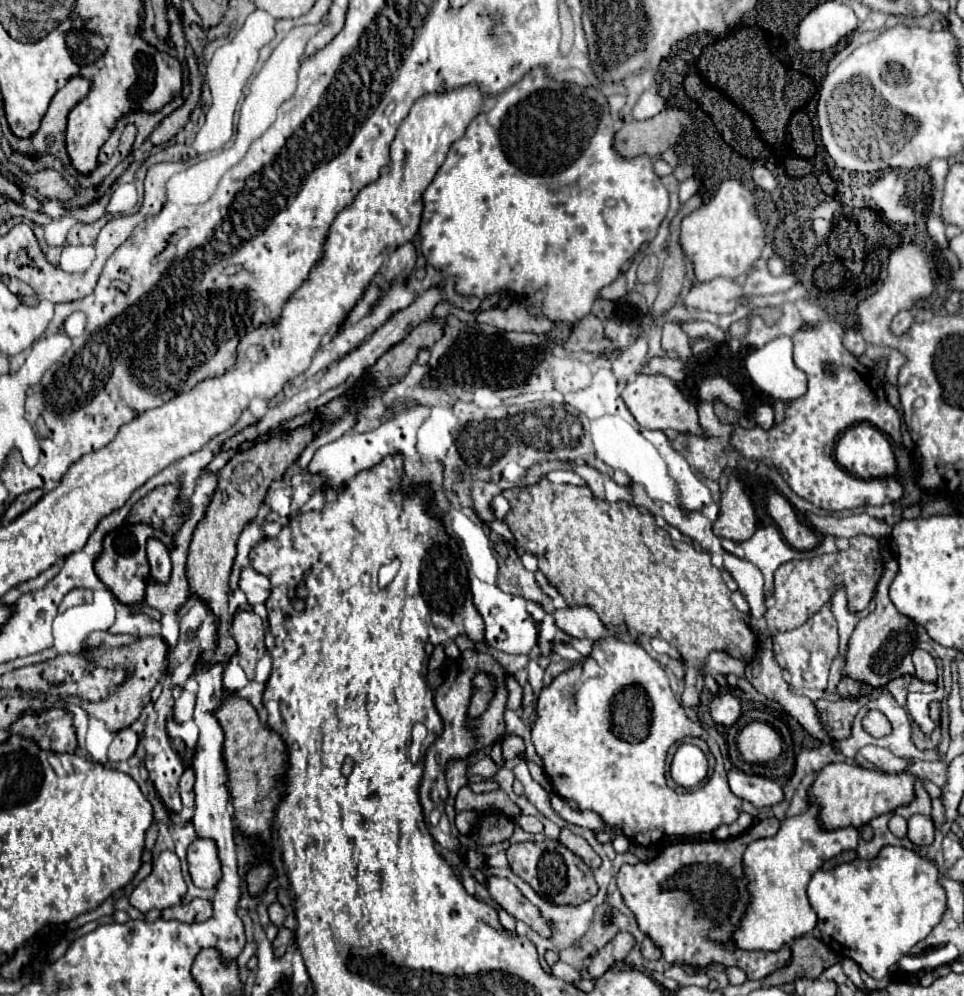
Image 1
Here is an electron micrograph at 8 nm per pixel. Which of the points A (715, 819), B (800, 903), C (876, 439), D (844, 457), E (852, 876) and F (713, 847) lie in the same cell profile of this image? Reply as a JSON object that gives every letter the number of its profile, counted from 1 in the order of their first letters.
{"A":1,"B":2,"C":3,"D":3,"E":4,"F":5}

